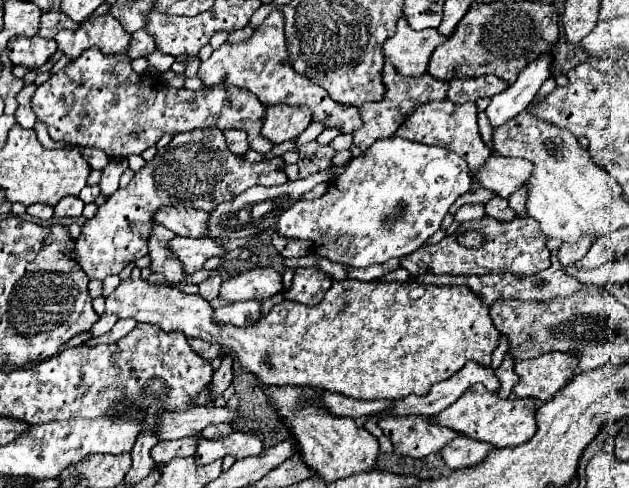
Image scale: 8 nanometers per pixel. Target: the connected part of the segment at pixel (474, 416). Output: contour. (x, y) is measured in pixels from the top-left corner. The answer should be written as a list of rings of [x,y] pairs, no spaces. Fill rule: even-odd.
[[[474,384],[462,394],[462,398],[458,398],[452,406],[434,416],[434,420],[442,426],[450,426],[456,432],[466,434],[468,438],[490,442],[498,448],[516,446],[528,442],[536,434],[536,398],[502,400],[496,392],[488,392],[482,384]]]

